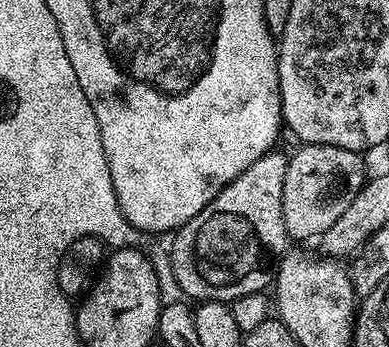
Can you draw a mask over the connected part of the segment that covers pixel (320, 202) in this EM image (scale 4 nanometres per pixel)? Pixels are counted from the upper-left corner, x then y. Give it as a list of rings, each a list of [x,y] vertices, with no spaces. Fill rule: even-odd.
[[[302,144],[286,159],[286,175],[282,189],[284,228],[291,239],[321,239],[352,203],[367,181],[363,155],[356,150],[336,148],[328,144]]]

